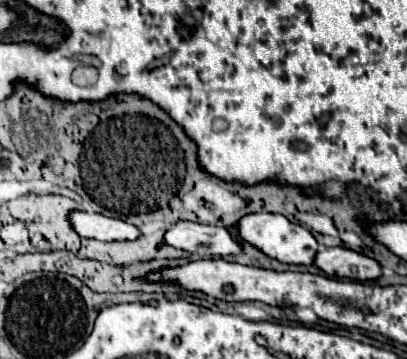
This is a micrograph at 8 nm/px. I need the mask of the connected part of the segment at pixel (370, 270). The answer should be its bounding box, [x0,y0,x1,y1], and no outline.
[316,247,382,281]

